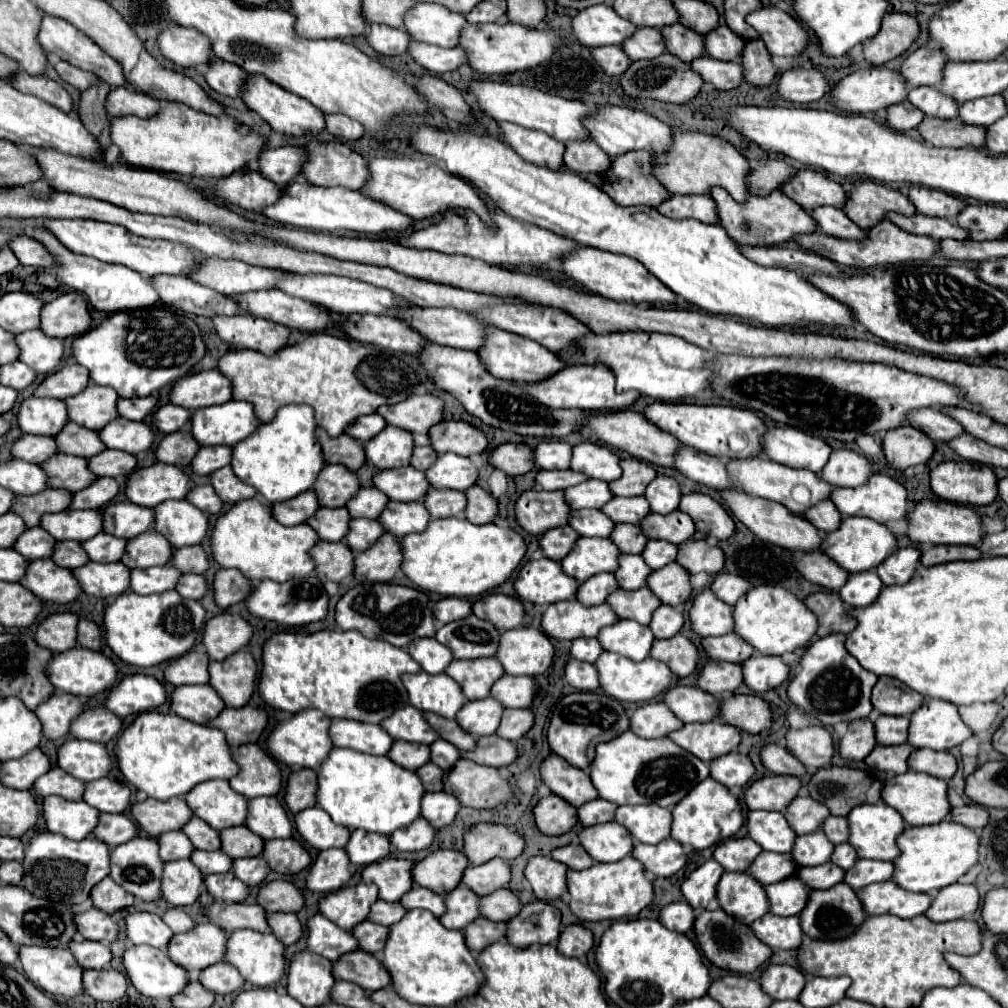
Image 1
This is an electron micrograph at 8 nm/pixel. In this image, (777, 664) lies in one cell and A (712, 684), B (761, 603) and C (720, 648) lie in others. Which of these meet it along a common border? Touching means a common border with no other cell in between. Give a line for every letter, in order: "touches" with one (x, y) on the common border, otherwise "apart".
A: touches (741, 672)
B: touches (769, 655)
C: touches (747, 658)

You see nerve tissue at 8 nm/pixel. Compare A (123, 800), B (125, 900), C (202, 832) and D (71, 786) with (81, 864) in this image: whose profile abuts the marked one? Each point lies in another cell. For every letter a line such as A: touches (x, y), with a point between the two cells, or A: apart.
A: apart
B: touches (95, 884)
C: apart
D: apart

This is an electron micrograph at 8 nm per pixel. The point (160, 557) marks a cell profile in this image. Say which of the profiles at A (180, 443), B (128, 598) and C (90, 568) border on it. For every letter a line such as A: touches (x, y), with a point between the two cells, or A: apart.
A: apart
B: apart
C: touches (125, 565)

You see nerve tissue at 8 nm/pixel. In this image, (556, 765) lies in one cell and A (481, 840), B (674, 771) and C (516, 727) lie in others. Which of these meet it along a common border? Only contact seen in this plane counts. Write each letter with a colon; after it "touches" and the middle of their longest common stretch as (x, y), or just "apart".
A: apart
B: touches (593, 784)
C: apart

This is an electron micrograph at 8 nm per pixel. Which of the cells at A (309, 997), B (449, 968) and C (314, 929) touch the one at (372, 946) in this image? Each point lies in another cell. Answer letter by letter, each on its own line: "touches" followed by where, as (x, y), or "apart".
A: apart
B: touches (384, 942)
C: touches (355, 938)

